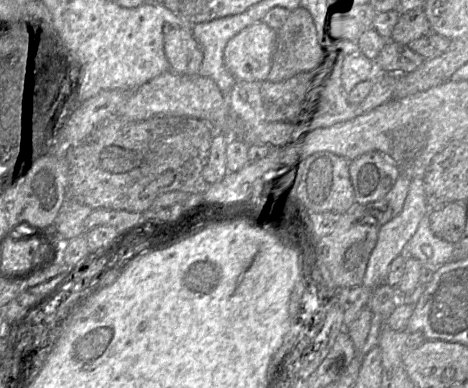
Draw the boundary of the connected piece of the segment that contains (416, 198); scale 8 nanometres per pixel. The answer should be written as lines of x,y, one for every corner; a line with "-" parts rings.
423,177
413,178
402,211
379,229
378,239
368,261
362,285
368,289
385,283
392,261
399,255
405,254
406,246
418,229
421,219
429,214
426,202

